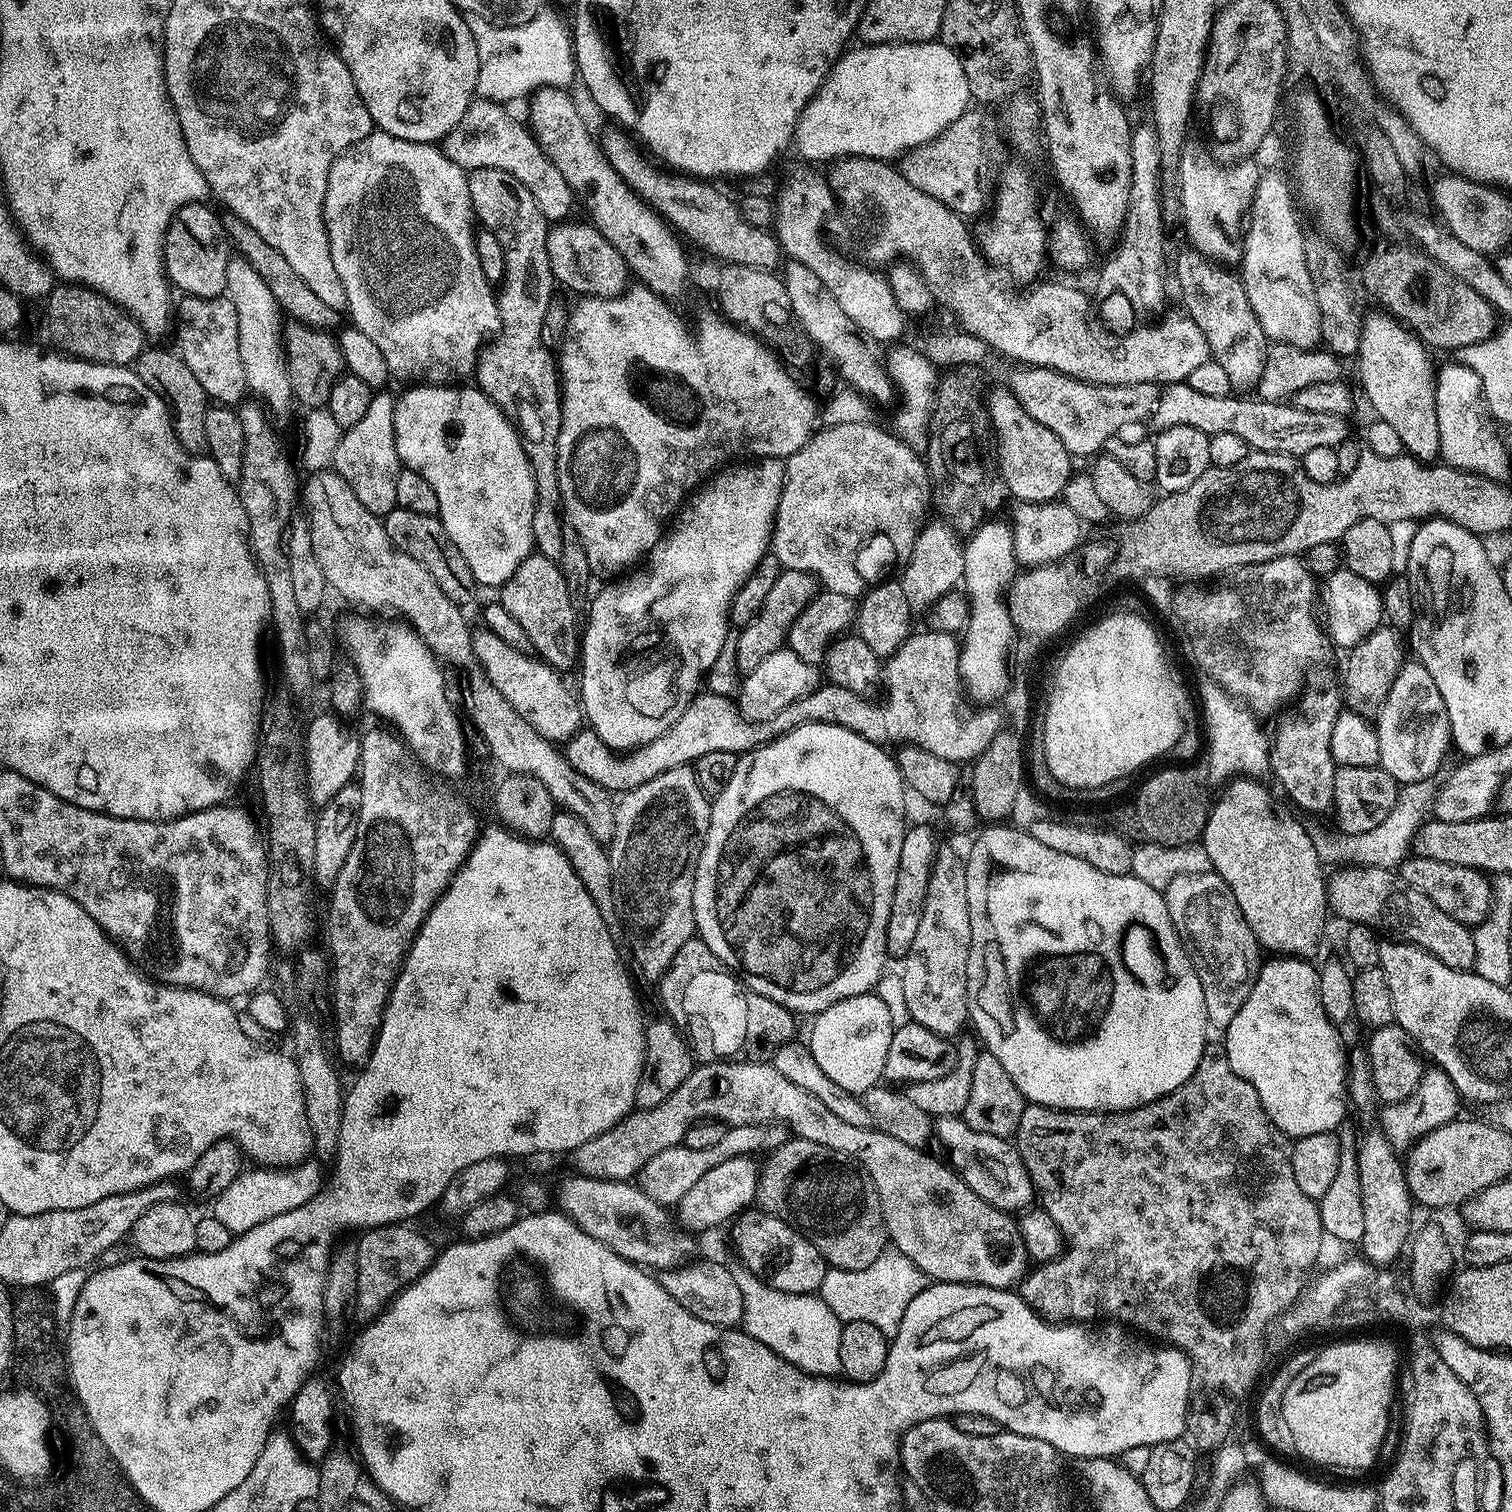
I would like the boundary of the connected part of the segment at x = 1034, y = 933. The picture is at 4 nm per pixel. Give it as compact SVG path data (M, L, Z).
M988 827L990 828L986 829L973 842L972 849L969 850L968 856L966 852L966 859L964 860L966 902L970 906L970 938L972 939L970 942L970 954L968 955L968 1015L971 1027L976 1027L977 1033L975 1032L975 1035L979 1037L982 1044L982 1039L984 1039L983 1047L990 1054L994 1054L994 1058L998 1058L998 1062L1002 1062L1003 1068L1006 1069L1006 1074L1010 1074L1014 1086L1018 1086L1018 1090L1027 1103L1041 1104L1047 1108L1062 1108L1069 1112L1125 1112L1131 1108L1154 1102L1158 1098L1170 1094L1178 1086L1182 1086L1182 1082L1186 1082L1190 1078L1190 1074L1194 1074L1194 1070L1202 1058L1204 1045L1209 1043L1210 1040L1210 1036L1208 1036L1210 1035L1210 1029L1206 1018L1206 998L1202 995L1202 982L1198 982L1198 974L1192 965L1192 957L1188 955L1185 941L1176 933L1176 927L1170 918L1170 910L1166 910L1163 891L1146 886L1141 878L1134 875L1106 874L1095 866L1090 866L1090 862L1086 862L1082 858L1073 858L1070 854L1061 854L1058 850L1049 850L1047 846L1042 846L1042 842L1036 841L1026 830L1020 829L1019 832L1016 828Z

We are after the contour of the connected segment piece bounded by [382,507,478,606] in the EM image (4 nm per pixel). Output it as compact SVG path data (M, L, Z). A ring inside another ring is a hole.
M396 507L382 519L390 542L394 542L398 550L410 554L414 562L426 566L426 570L430 570L430 578L438 582L438 590L442 590L442 594L446 594L450 602L461 606L467 606L471 602L472 595L478 591L476 579L474 574L470 574L470 566L466 566L466 558L462 558L458 546L450 542L439 515L414 514L414 510Z

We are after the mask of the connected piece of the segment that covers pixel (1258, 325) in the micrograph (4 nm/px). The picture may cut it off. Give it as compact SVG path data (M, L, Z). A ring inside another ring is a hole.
M1187 251L1178 253L1176 260L1174 256L1174 268L1176 264L1174 284L1175 287L1176 284L1180 287L1180 300L1184 303L1185 308L1183 308L1183 311L1188 319L1193 320L1198 326L1198 330L1202 330L1202 334L1206 334L1209 357L1216 360L1218 366L1222 366L1222 370L1226 370L1233 389L1255 389L1257 382L1262 378L1262 366L1266 366L1266 354L1270 341L1268 335L1262 330L1262 322L1258 322L1258 314L1254 314L1254 310L1250 306L1250 298L1246 298L1244 284L1240 281L1239 275L1235 273L1228 274L1227 269L1213 264L1200 252Z

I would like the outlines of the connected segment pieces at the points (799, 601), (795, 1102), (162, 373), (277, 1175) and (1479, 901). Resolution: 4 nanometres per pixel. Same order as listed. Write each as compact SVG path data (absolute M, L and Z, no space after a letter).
M783 569L774 582L766 602L762 602L762 610L758 610L756 617L742 629L739 629L736 636L736 664L740 667L741 673L746 674L758 666L758 662L765 660L769 654L774 654L779 648L785 647L788 643L788 631L802 614L802 610L812 601L818 591L816 585L817 577L811 572L802 570Z
M704 1062L693 1067L692 1073L658 1106L650 1106L643 1110L633 1110L619 1120L606 1134L598 1134L598 1138L590 1138L590 1142L582 1142L570 1154L571 1171L578 1176L598 1178L599 1180L631 1181L639 1177L642 1166L654 1158L654 1154L662 1154L662 1150L670 1150L683 1145L686 1130L701 1122L715 1122L725 1126L734 1124L761 1124L777 1121L788 1126L793 1137L805 1140L808 1145L821 1144L830 1150L838 1150L852 1157L864 1172L872 1179L876 1197L882 1210L884 1225L888 1231L888 1239L895 1251L906 1254L918 1270L922 1270L929 1281L942 1284L977 1284L991 1288L1007 1288L1019 1285L1030 1268L1030 1257L1024 1239L1020 1233L1020 1225L1009 1213L1001 1208L990 1206L974 1190L970 1190L957 1169L927 1156L924 1148L906 1146L906 1142L898 1142L898 1138L890 1138L890 1134L879 1132L875 1126L849 1126L836 1117L826 1105L814 1098L814 1094L806 1094L802 1086L794 1086L790 1078L778 1074L771 1062Z
M145 347L134 361L134 370L138 374L138 378L142 378L142 382L146 382L146 386L150 386L150 390L154 390L166 401L168 416L172 419L172 429L183 448L195 456L207 456L206 410L210 407L210 401L202 390L202 382L198 382L198 378L194 378L190 366L186 366L179 351L169 348Z
M309 1158L303 1164L287 1170L256 1166L253 1172L242 1171L234 1182L230 1182L230 1186L226 1186L226 1190L222 1190L222 1194L211 1201L210 1215L223 1222L232 1233L239 1234L254 1230L254 1226L262 1226L262 1222L270 1222L270 1218L278 1214L298 1210L298 1206L310 1202L310 1198L314 1198L325 1183L326 1172L320 1169L319 1163L319 1159Z
M1409 855L1398 865L1398 875L1412 892L1426 894L1438 910L1450 914L1458 922L1477 926L1490 914L1492 889L1489 879L1479 868L1454 866L1454 862L1438 862L1434 858Z

